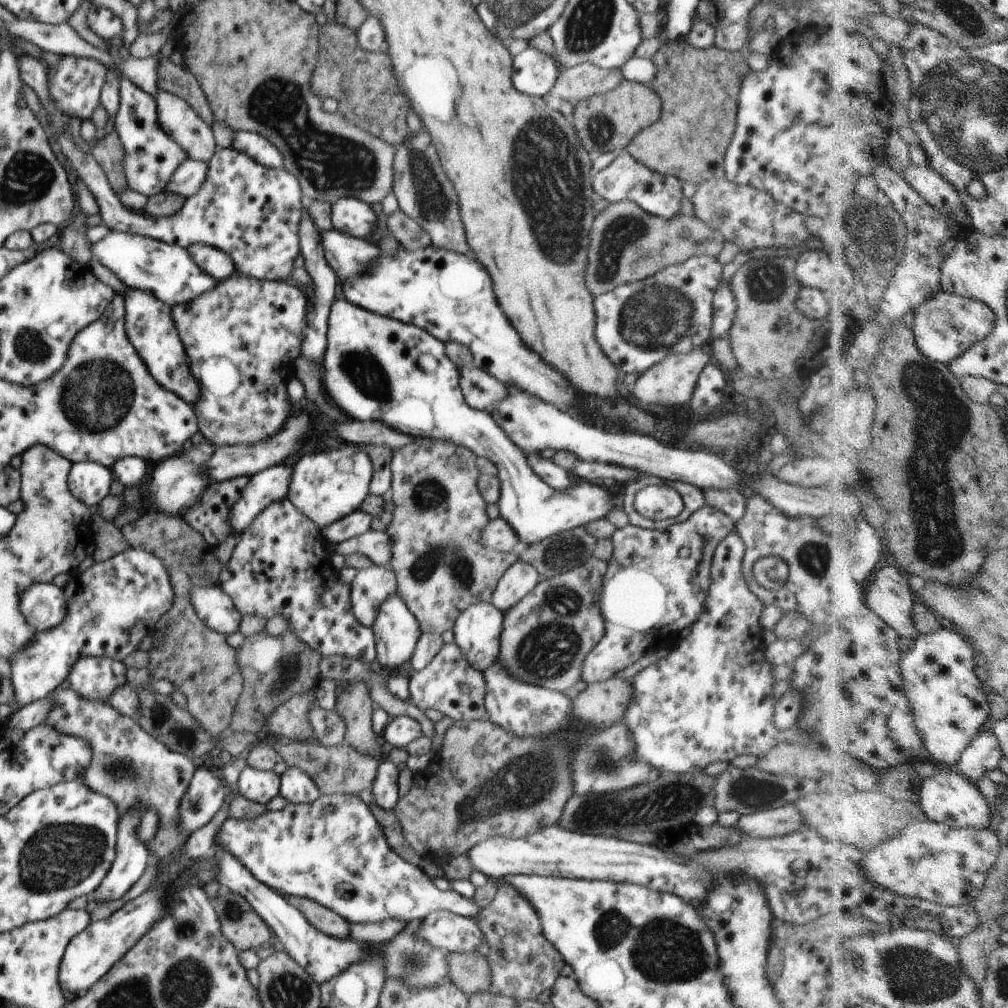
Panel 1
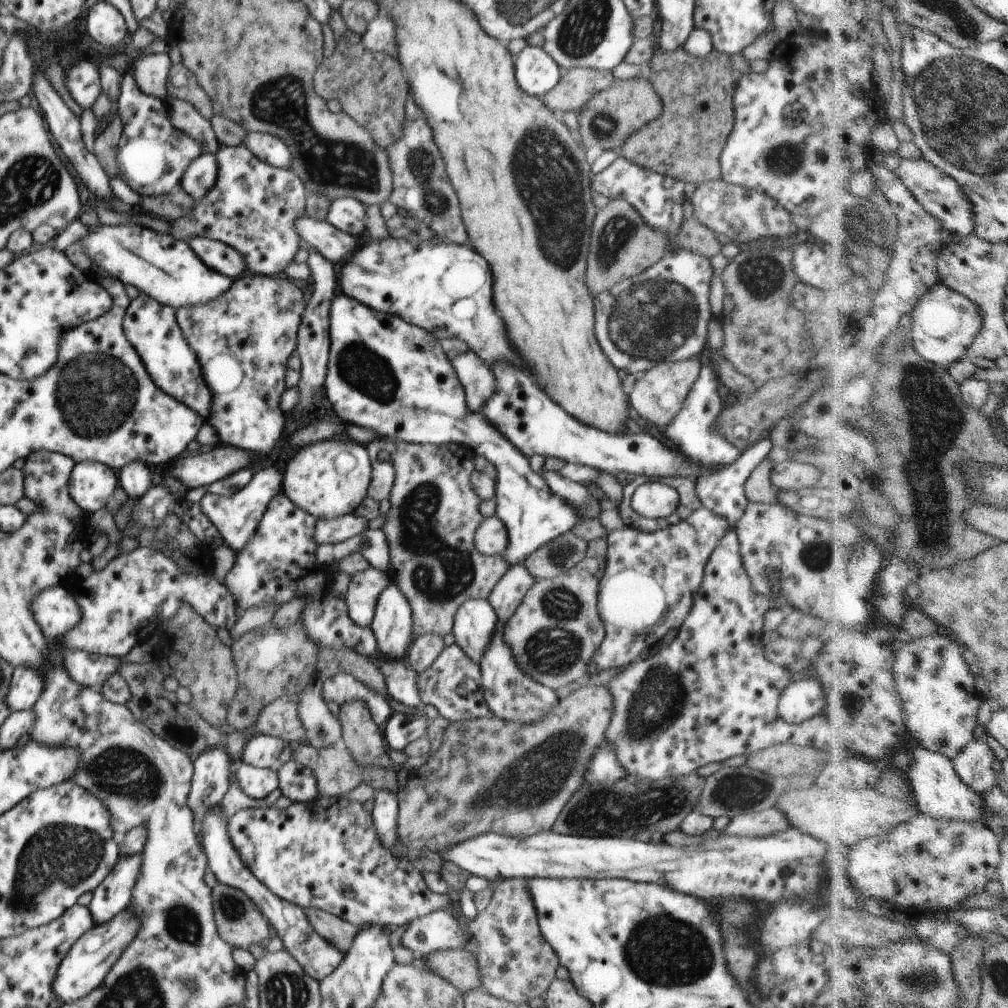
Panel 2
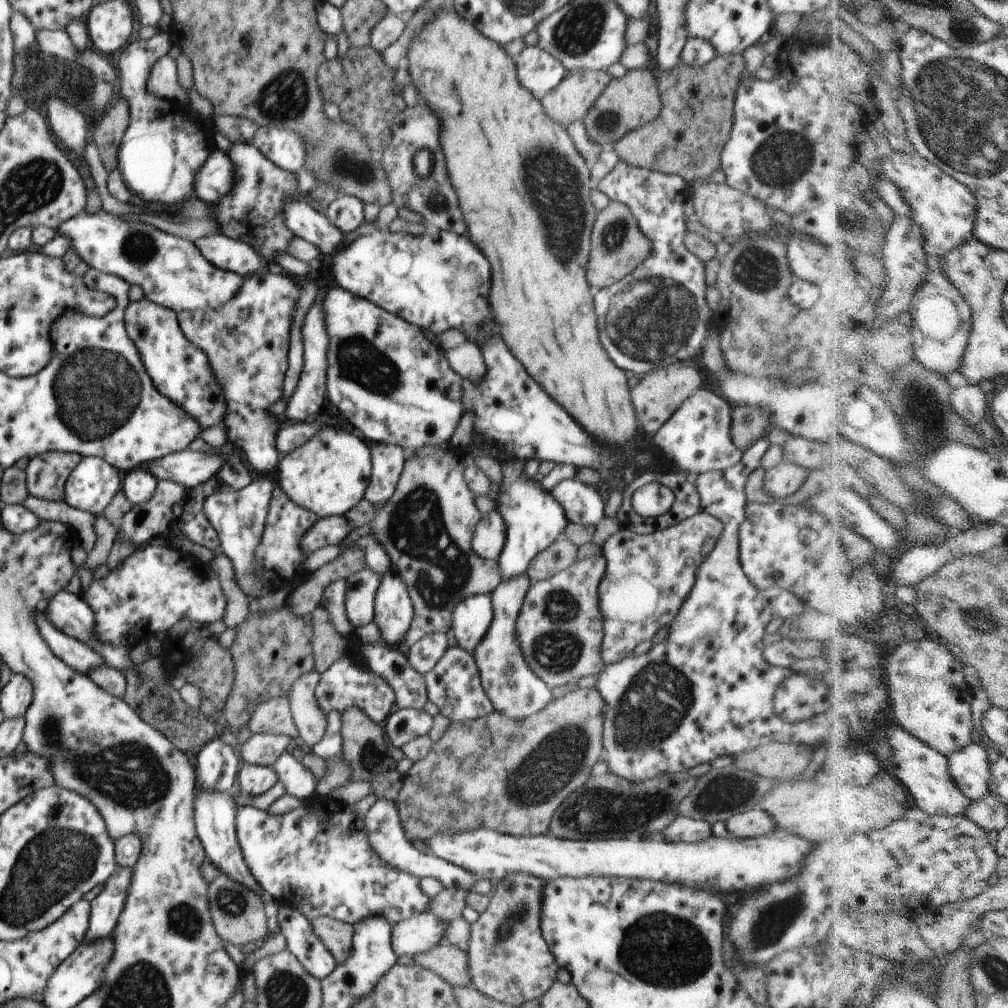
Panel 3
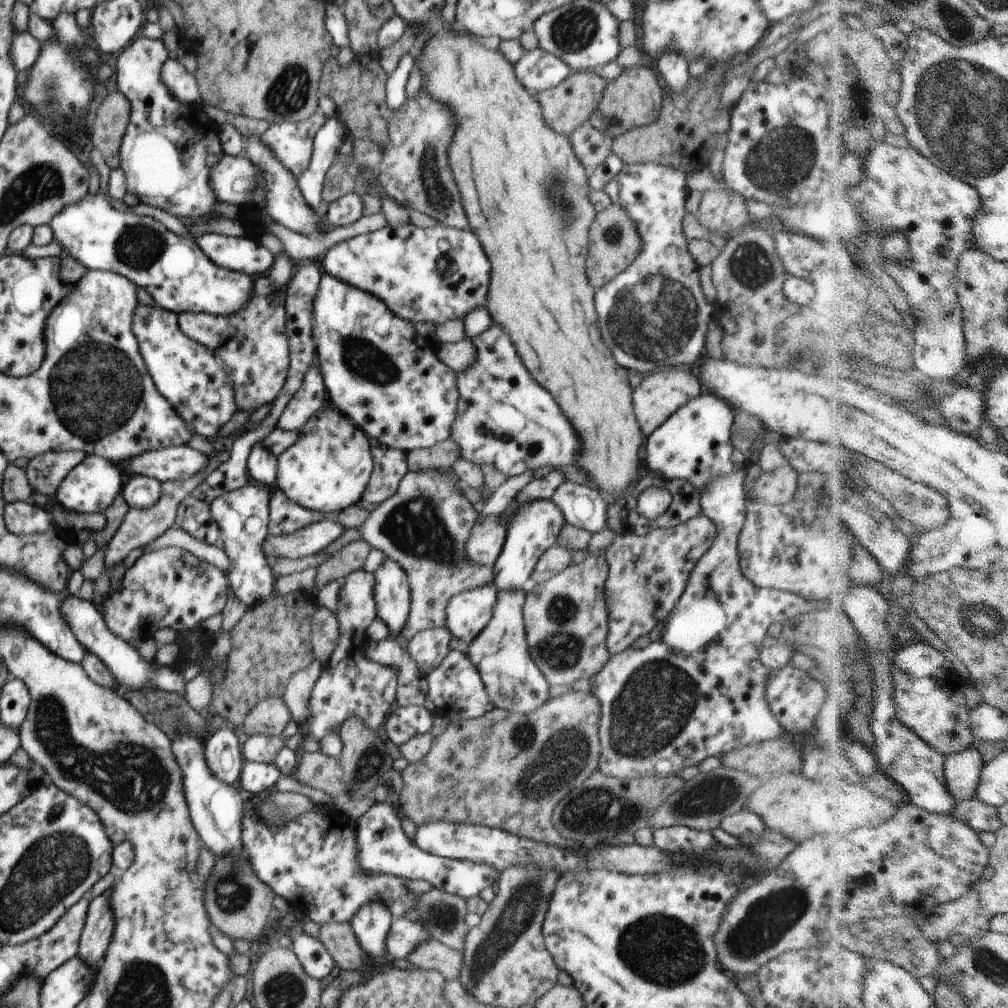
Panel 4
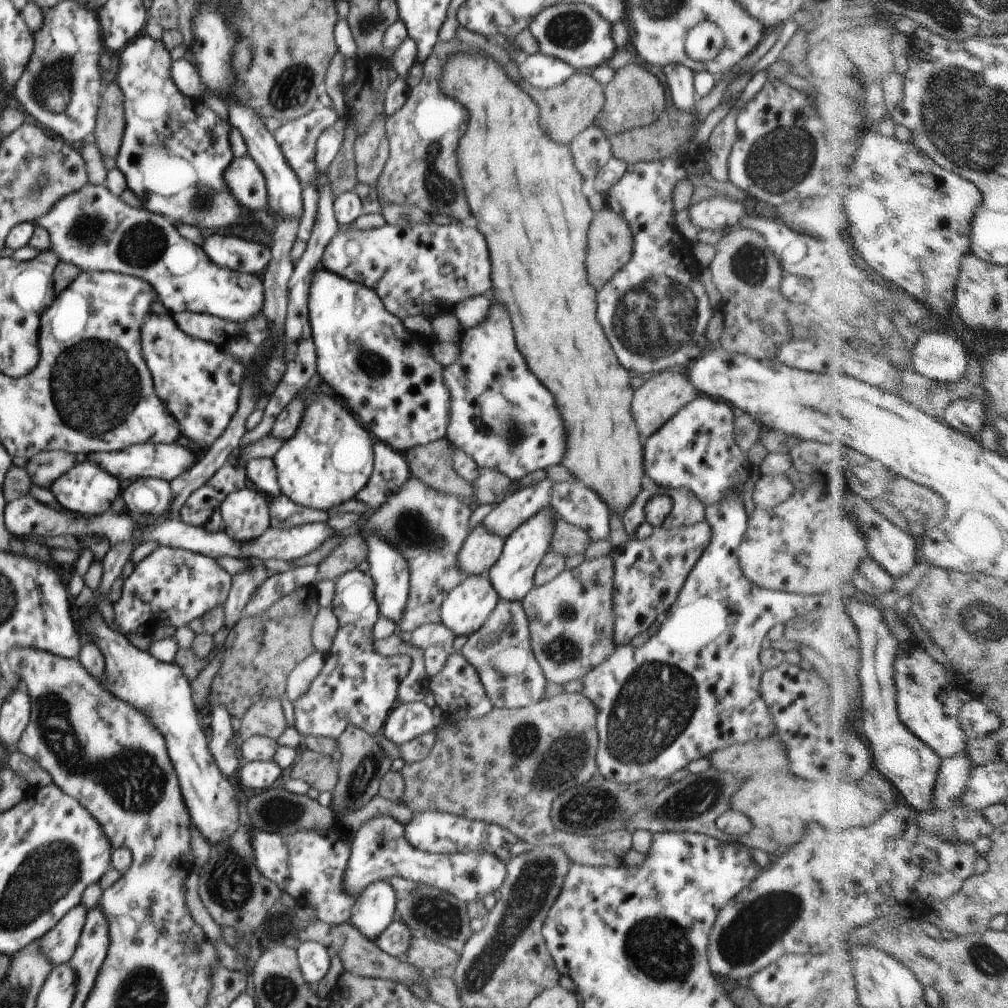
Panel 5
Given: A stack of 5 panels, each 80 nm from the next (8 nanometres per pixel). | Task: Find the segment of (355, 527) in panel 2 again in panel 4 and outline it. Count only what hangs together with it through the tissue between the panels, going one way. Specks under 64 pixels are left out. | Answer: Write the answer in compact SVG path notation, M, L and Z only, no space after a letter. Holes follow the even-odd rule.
M322 519L289 535L268 535L263 542L266 558L299 559L312 556L338 540L345 528L337 521Z

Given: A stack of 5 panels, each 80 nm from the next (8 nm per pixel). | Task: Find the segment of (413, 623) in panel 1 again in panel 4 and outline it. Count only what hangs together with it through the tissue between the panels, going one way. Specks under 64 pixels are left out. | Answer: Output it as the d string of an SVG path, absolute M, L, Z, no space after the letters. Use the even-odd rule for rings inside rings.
M385 558L373 575L377 617L388 627L392 638L399 638L411 609L407 572L396 561Z

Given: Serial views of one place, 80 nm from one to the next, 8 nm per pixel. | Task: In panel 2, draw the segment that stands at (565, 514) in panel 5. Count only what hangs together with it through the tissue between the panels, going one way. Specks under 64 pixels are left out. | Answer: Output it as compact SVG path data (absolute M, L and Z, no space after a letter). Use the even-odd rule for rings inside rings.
M544 471L543 478L555 495L567 500L579 512L582 520L599 516L599 502L585 485L563 477L558 471Z

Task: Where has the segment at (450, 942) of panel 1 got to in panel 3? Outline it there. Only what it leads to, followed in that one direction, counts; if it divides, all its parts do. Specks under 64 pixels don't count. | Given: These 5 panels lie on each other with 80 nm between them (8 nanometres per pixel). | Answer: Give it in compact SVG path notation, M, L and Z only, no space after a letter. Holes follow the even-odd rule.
M432 911L414 915L393 926L392 946L397 956L428 952L431 948L445 943L447 922Z

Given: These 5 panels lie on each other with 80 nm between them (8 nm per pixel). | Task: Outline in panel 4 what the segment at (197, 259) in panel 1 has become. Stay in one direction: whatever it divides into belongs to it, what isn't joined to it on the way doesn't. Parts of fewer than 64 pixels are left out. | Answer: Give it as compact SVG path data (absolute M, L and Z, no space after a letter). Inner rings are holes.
M206 233L195 241L215 265L246 273L253 278L267 274L273 265L274 258L270 250L252 235L231 237Z

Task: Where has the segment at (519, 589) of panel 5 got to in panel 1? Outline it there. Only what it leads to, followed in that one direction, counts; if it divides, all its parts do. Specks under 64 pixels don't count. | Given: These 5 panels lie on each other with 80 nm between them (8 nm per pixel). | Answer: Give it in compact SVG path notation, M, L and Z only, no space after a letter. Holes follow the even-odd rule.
M335 300L332 303L328 317L328 342L323 356L322 384L325 394L334 398L334 402L354 421L380 421L415 437L432 438L432 440L451 441L454 445L469 448L478 457L491 460L499 470L501 495L498 506L500 516L504 517L518 535L520 547L528 546L560 532L587 525L604 519L614 508L612 499L616 496L614 490L606 490L598 484L590 484L586 479L572 478L572 482L562 490L546 484L533 470L525 454L508 438L508 435L498 426L486 411L473 409L466 404L459 385L459 369L444 351L444 342L434 338L423 328L413 324L385 317L359 306L350 301ZM428 354L436 360L434 372L424 372L418 366L418 356Z

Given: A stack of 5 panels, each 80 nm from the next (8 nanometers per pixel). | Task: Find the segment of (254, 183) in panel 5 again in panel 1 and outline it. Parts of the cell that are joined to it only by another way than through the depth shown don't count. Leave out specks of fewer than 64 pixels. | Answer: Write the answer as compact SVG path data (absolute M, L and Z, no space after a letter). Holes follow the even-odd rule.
M186 158L172 173L164 191L178 196L192 196L203 185L206 173L207 163Z

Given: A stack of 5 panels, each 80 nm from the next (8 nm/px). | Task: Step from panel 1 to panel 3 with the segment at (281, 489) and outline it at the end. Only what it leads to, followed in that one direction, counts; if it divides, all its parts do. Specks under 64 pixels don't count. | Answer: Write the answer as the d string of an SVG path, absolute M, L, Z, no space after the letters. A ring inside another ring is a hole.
M262 475L240 490L229 493L212 493L207 496L203 504L206 518L218 533L221 542L219 549L232 561L236 582L250 599L261 597L270 590L268 585L263 584L262 575L257 570L259 565L254 551L263 535L270 499L276 485L274 475Z

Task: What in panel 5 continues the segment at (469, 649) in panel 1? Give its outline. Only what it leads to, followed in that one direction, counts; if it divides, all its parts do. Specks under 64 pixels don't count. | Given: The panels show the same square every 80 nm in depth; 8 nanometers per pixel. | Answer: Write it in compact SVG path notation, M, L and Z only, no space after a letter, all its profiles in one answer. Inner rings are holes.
M487 575L470 576L443 600L441 622L455 636L473 635L482 628L499 599Z

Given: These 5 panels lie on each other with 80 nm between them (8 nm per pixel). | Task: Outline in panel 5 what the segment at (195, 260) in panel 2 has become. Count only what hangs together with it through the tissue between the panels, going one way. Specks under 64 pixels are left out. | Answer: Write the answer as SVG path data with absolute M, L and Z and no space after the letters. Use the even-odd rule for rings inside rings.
M88 184L79 191L66 195L34 224L49 232L51 249L56 252L60 261L75 264L81 271L114 271L145 280L170 314L184 311L206 313L241 323L262 313L265 301L262 276L219 267L210 260L201 246L184 238L175 229L170 218L142 207L130 207L107 187Z

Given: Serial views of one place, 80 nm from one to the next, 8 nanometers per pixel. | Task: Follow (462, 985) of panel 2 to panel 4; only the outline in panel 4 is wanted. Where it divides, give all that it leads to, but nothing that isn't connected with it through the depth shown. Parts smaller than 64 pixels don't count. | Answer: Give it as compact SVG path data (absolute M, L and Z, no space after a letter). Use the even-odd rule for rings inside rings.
M430 938L418 945L407 960L414 966L427 970L438 971L446 981L459 978L463 967L463 951L457 951L436 939Z

